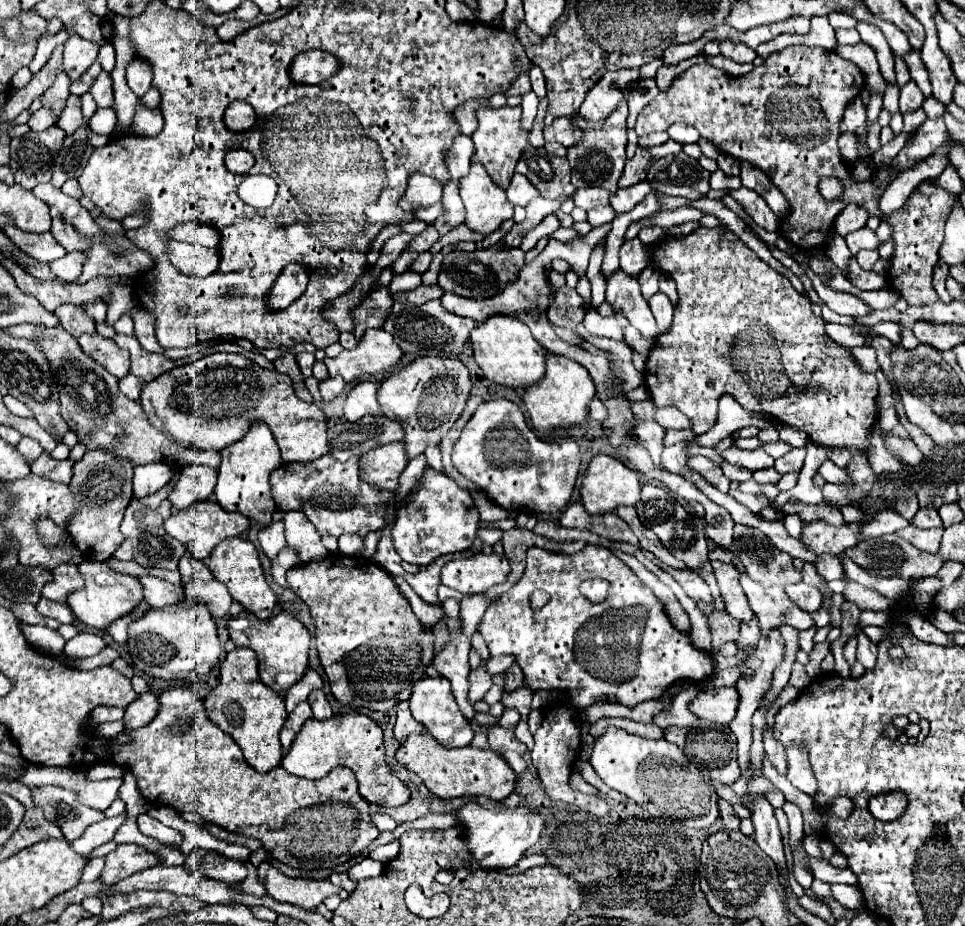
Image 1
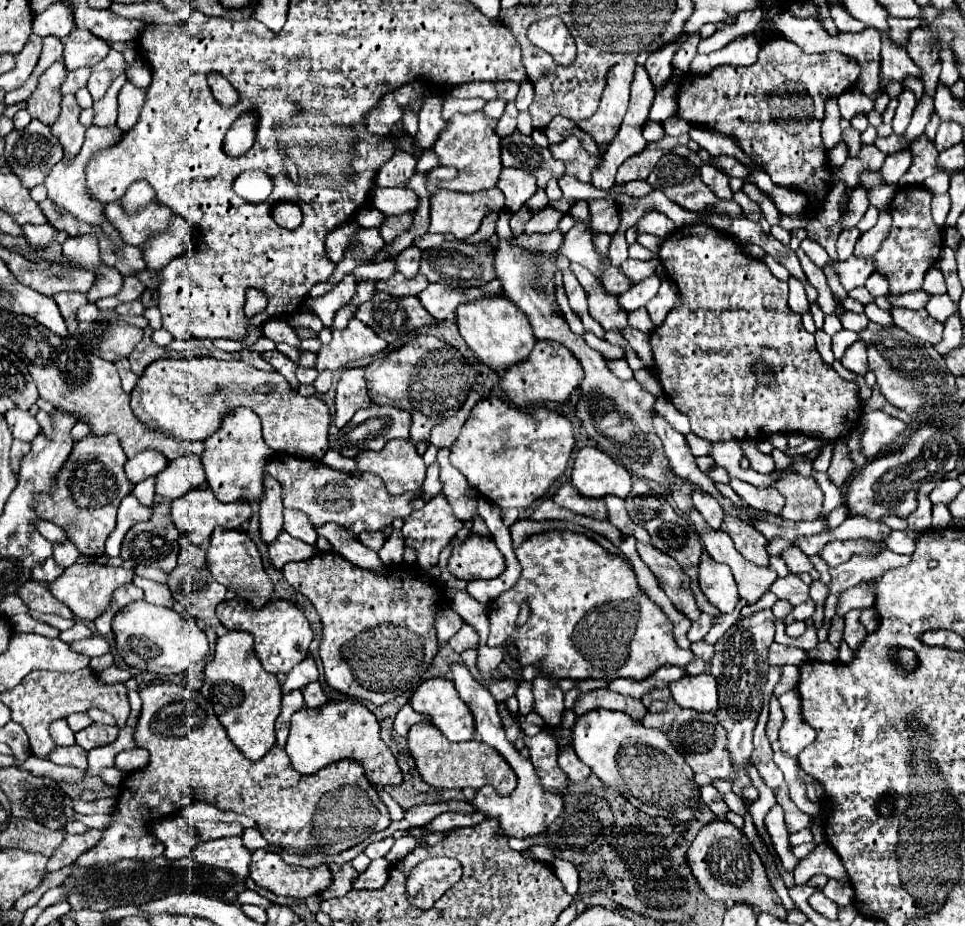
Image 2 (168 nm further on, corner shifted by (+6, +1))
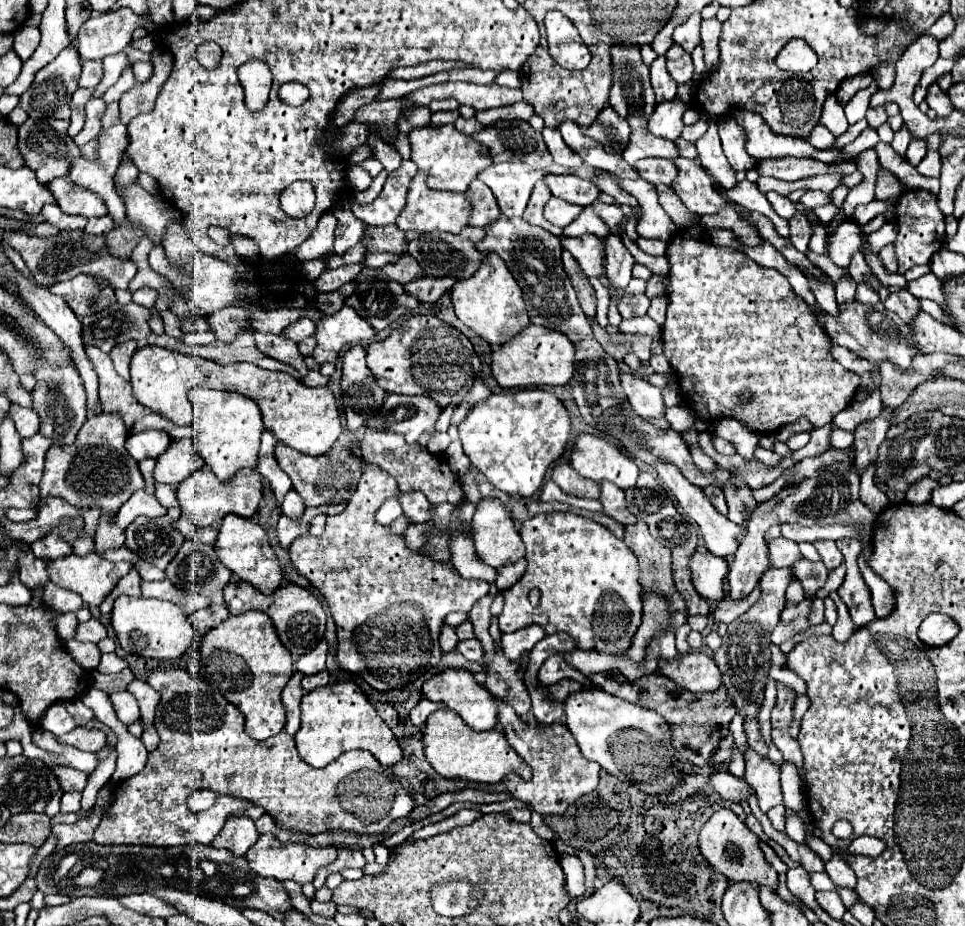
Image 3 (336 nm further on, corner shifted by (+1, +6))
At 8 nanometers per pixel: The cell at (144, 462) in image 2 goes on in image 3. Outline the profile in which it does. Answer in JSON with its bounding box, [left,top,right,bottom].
[125,430,171,462]

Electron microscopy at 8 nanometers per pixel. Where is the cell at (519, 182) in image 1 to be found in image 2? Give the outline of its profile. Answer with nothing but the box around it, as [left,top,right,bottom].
[496,169,538,213]

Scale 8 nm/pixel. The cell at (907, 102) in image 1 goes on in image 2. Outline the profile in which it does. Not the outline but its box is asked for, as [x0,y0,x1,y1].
[892,103,912,135]

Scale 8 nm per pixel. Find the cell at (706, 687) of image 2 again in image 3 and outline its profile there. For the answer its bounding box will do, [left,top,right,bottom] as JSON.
[659,650,721,694]

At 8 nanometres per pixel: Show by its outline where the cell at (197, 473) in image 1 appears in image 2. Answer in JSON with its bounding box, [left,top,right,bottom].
[156,453,206,501]

